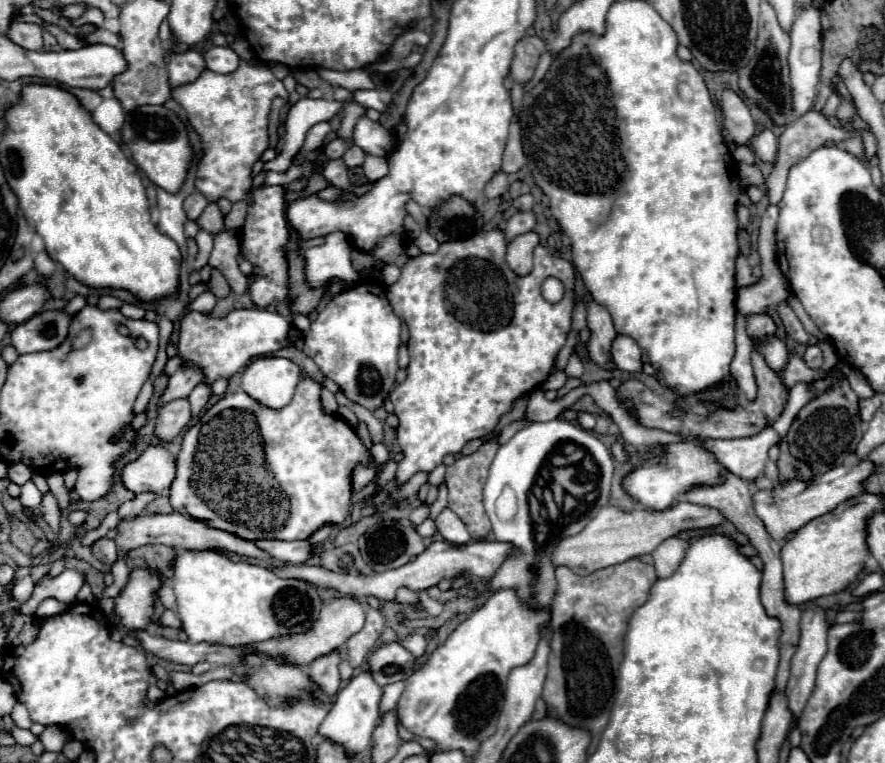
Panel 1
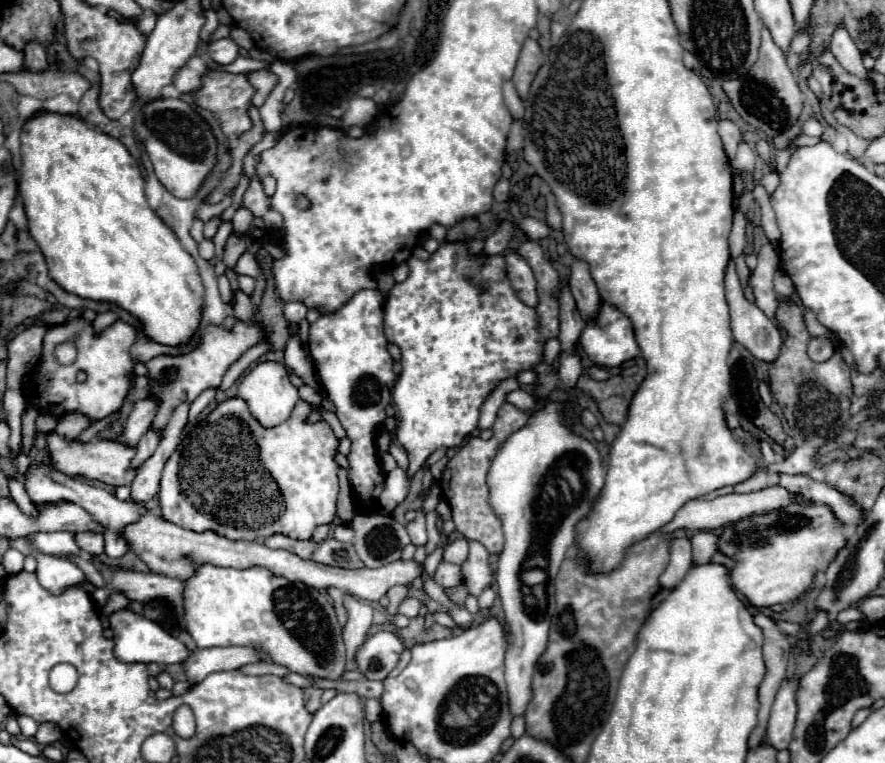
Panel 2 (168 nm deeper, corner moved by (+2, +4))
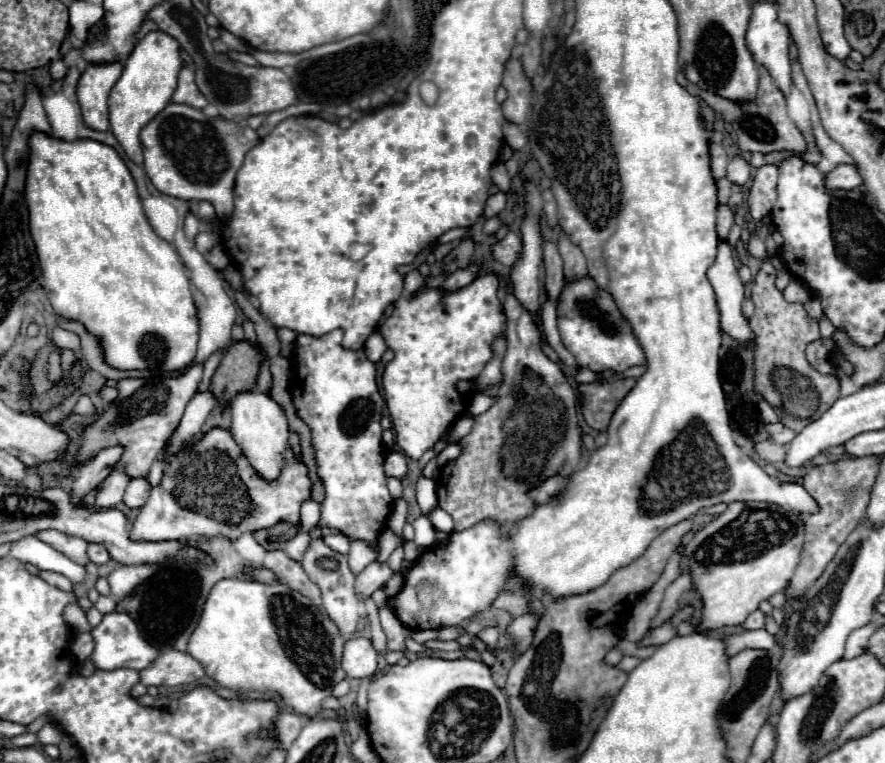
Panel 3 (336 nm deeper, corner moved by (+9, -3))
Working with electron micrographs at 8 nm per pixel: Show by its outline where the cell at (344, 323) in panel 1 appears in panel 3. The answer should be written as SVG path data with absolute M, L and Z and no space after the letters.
M332 330L324 336L300 334L296 338L294 364L294 384L292 398L296 414L310 426L312 444L318 460L318 474L324 482L326 498L322 502L322 518L318 526L330 526L340 530L348 540L370 538L376 542L386 526L386 518L392 510L392 496L386 488L384 474L384 454L382 454L382 406L384 400L376 384L376 364L368 360L364 350L348 350L342 342L344 330Z

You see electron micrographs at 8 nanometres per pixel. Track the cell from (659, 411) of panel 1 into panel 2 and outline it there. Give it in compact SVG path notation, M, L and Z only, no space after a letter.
M581 375L577 385L595 399L607 423L621 425L627 417L629 403L641 379L643 379L641 375L633 375L633 377L611 377L607 381L597 381L591 379L589 375Z

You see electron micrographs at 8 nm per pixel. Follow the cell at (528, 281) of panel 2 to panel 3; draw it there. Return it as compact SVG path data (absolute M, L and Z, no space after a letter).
M514 294L506 296L504 312L508 316L508 330L506 330L508 348L502 360L504 382L498 392L498 402L488 412L476 416L472 432L460 442L464 446L464 452L454 462L442 468L438 478L440 480L438 502L440 508L452 516L456 532L472 528L482 520L494 520L500 526L502 536L508 538L516 528L516 524L532 512L532 502L526 496L526 490L520 490L520 482L536 484L542 478L548 478L556 472L562 472L564 476L572 474L580 460L582 432L576 416L576 394L568 384L560 366L544 354L542 350L544 338L534 312L528 312Z

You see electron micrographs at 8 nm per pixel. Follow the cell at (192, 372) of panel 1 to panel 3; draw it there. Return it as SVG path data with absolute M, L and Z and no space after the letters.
M116 444L112 448L104 448L96 454L94 460L90 460L88 464L84 464L80 468L76 482L74 482L74 496L72 496L74 504L80 504L82 498L90 490L96 490L106 480L106 476L112 472L112 466L120 460L122 452L124 452L124 446L120 446L120 444Z

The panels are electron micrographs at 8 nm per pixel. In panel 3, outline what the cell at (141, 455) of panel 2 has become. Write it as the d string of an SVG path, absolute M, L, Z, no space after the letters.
M122 468L112 470L112 474L102 482L102 490L98 492L94 504L100 506L100 508L112 508L112 506L116 506L118 502L122 502L124 490L126 490L130 480L132 478Z

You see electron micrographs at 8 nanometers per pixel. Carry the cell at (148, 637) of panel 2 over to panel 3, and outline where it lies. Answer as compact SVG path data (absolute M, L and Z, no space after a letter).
M120 612L104 614L100 624L96 628L92 628L92 636L94 636L96 646L94 646L94 652L92 652L90 660L100 670L132 668L132 670L140 672L140 670L152 666L158 658L158 650L142 636L140 628L136 626L136 622L128 614L120 614Z

